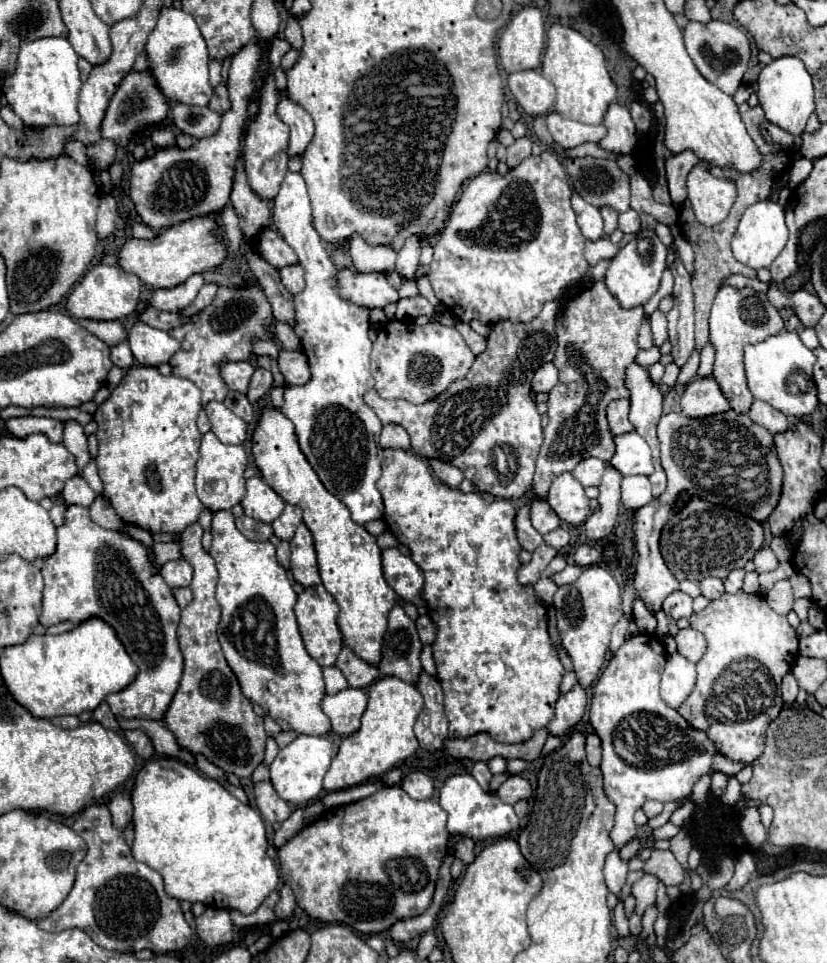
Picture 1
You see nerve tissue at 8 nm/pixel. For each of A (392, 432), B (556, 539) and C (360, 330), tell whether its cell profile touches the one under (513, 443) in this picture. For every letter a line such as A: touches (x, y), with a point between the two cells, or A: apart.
A: touches (404, 429)
B: apart
C: touches (370, 407)

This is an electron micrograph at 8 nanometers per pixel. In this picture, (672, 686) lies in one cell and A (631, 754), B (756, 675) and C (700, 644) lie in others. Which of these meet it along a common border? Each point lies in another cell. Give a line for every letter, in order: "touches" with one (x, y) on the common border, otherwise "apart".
A: touches (659, 686)
B: touches (694, 686)
C: touches (685, 657)

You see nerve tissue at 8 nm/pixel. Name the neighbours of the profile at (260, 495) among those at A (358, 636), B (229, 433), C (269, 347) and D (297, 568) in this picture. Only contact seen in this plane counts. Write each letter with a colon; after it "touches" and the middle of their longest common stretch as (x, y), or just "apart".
A: touches (272, 488)
B: apart
C: apart
D: apart

